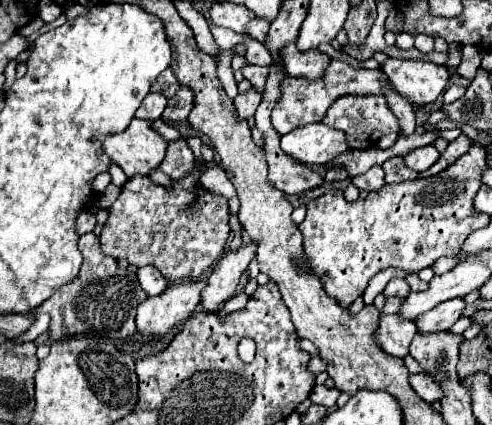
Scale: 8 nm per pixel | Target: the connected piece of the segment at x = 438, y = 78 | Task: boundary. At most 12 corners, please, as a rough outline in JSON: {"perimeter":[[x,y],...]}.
{"perimeter":[[387,56],[385,74],[419,106],[435,102],[449,70]]}

